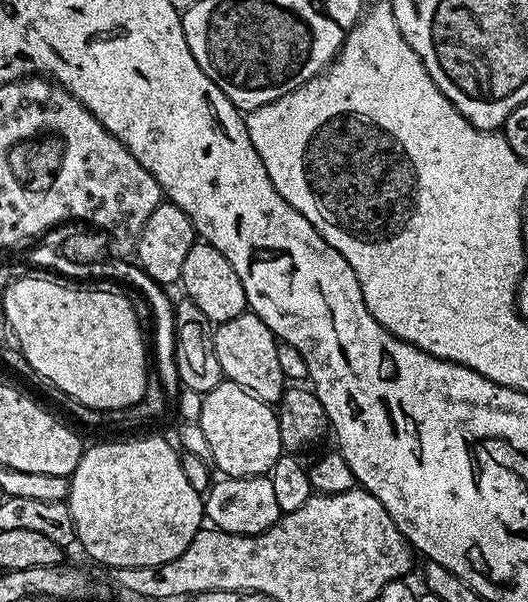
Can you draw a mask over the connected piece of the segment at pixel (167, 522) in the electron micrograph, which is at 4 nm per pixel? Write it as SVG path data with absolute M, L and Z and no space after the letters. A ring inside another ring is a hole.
M142 436L139 440L114 440L111 444L94 444L85 449L76 466L73 476L70 477L70 513L76 526L76 540L82 548L94 560L99 560L102 564L107 564L110 570L116 568L139 568L140 566L156 566L176 558L186 547L188 542L197 534L199 528L204 524L204 496L203 493L192 490L192 485L188 483L188 478L184 474L182 457L179 449L173 443L161 440L158 436Z

